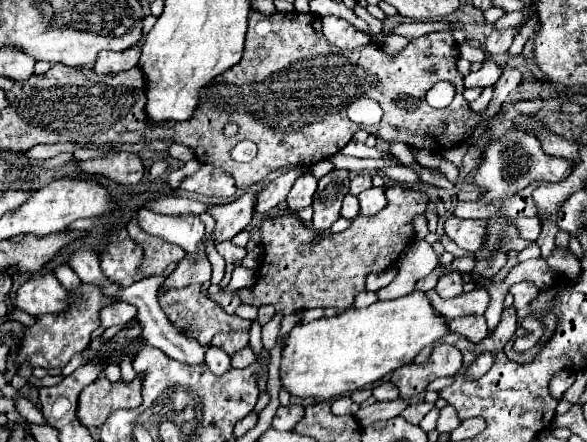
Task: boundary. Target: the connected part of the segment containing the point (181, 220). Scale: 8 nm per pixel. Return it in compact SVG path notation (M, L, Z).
M140 209L136 213L136 221L146 233L180 245L186 253L194 253L198 241L204 237L204 223L198 215L158 215L148 209Z

